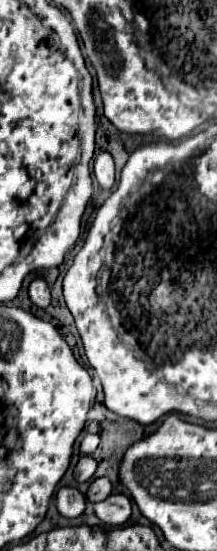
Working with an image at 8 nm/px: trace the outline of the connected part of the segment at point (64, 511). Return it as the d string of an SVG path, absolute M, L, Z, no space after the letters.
M59 486L55 494L55 504L62 516L78 518L86 508L86 498L76 488Z

